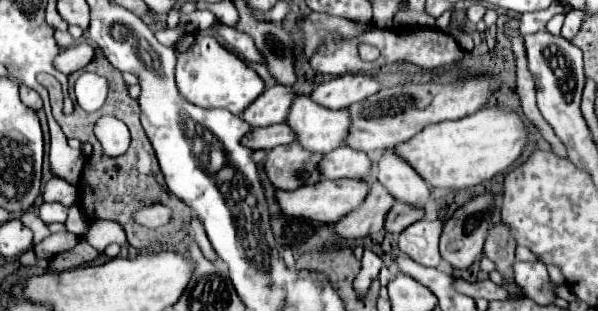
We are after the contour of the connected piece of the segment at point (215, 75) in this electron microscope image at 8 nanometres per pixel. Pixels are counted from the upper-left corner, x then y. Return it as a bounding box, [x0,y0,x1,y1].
[175,33,265,115]

